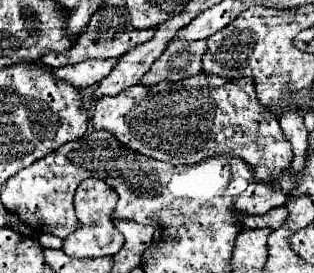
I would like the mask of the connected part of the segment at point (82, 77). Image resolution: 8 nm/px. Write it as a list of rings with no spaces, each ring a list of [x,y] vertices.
[[[114,58],[112,60],[84,60],[72,66],[64,66],[64,68],[52,68],[52,74],[58,80],[72,84],[74,88],[88,88],[88,86],[98,84],[104,76],[108,76],[114,64],[116,64]]]

